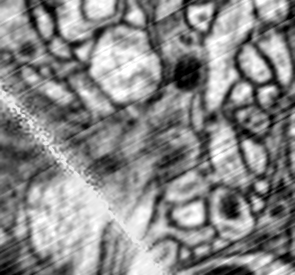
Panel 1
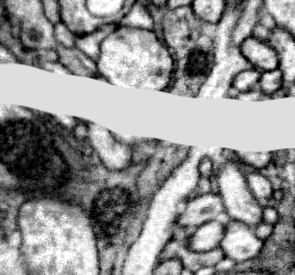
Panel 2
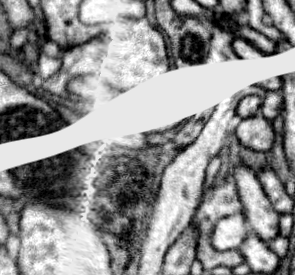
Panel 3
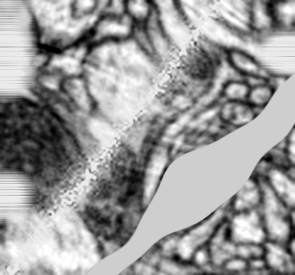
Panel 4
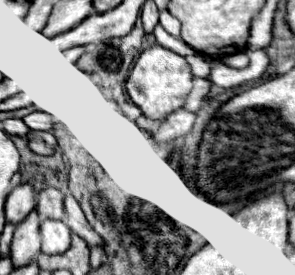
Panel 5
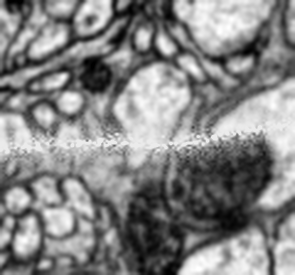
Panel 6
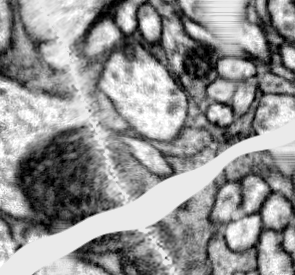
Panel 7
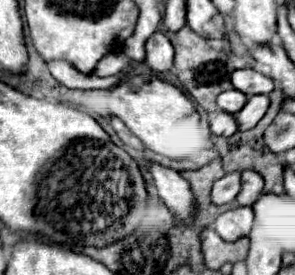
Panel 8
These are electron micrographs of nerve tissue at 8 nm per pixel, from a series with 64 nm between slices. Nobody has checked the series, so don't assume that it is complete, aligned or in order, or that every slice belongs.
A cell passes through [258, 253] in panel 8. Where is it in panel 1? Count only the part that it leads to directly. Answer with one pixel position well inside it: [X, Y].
[222, 144]

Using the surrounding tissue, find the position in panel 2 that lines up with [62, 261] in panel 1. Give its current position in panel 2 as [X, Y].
[55, 267]

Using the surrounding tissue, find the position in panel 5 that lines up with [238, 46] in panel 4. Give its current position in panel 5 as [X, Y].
[70, 40]

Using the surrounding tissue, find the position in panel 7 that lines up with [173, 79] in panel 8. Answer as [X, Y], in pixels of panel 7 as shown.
[164, 63]

